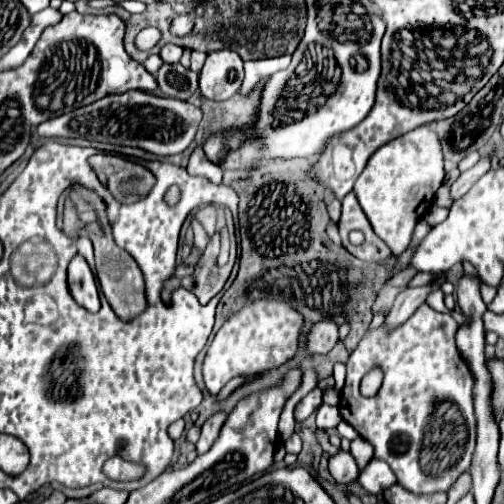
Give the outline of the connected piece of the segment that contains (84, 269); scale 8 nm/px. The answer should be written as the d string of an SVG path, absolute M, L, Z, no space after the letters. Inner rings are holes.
M77 255L77 257L69 263L67 275L69 275L69 291L71 291L73 299L75 299L81 307L85 307L87 311L97 313L99 307L101 307L101 301L99 301L99 291L97 291L95 277L93 277L93 273L91 273L87 261Z

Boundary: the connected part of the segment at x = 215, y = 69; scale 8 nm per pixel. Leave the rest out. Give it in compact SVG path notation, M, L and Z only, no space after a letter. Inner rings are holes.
M231 49L213 51L207 55L199 73L201 95L213 101L225 101L233 97L243 81L243 61Z

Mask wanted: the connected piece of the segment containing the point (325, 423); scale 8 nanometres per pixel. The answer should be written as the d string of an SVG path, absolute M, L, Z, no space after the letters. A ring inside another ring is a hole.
M323 403L317 409L317 427L321 427L321 429L333 429L339 421L341 421L341 415L339 415L337 407L329 407L329 405Z

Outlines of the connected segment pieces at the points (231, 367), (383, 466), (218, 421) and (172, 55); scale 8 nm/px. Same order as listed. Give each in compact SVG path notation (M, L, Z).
M255 301L229 317L207 349L203 379L211 393L219 393L233 377L247 377L277 367L297 355L297 337L303 331L303 317L285 301Z
M373 457L359 475L359 483L369 491L369 493L381 493L389 485L395 483L395 475L389 469L389 465L377 457Z
M223 411L211 415L211 417L203 423L203 427L201 427L201 437L199 437L199 441L197 441L197 453L199 453L199 455L205 453L205 451L213 445L213 441L217 439L217 433L219 433L219 429L221 429L223 423L225 423L225 413L223 413Z
M165 45L163 49L161 49L161 59L165 61L165 63L177 63L179 59L181 59L181 55L183 55L183 47L179 47L179 45Z

